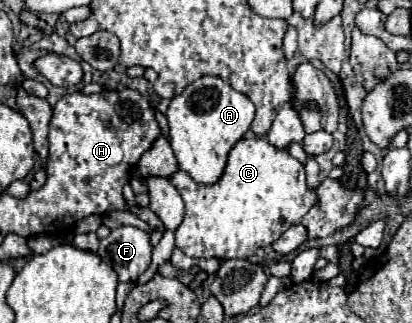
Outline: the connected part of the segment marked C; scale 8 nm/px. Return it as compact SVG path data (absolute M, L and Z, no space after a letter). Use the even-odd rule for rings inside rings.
M265 138L239 140L215 186L193 182L183 170L171 178L171 184L185 202L185 220L175 232L175 244L189 258L251 258L259 248L275 244L287 228L301 224L301 218L317 204L317 192L305 180L305 166Z

